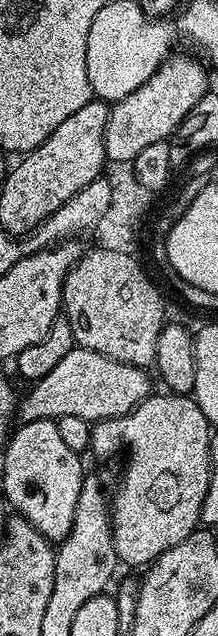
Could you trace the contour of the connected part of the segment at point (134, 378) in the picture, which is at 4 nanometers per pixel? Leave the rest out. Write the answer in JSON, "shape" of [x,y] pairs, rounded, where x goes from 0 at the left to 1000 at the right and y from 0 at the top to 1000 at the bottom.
{"shape":[[[339,544],[234,583],[151,597],[133,604],[138,616],[119,623],[87,626],[73,634],[73,659],[87,667],[183,662],[188,659],[261,660],[275,656],[385,656],[417,662],[463,662],[472,659],[541,659],[560,653],[583,653],[624,637],[642,637],[679,623],[697,619],[688,596],[674,585],[624,574],[587,574],[569,568],[532,568],[514,561],[477,561],[477,555],[440,555],[399,546]]]}

